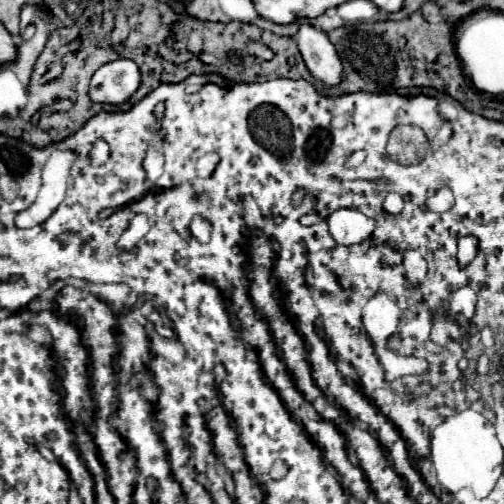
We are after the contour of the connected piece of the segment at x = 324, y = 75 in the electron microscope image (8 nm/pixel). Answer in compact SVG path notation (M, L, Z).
M301 24L295 40L309 72L317 80L321 80L325 86L335 86L341 82L341 78L345 76L343 64L325 32L313 28L311 24Z

